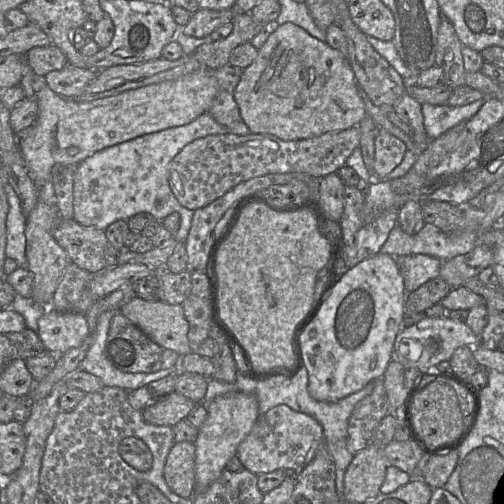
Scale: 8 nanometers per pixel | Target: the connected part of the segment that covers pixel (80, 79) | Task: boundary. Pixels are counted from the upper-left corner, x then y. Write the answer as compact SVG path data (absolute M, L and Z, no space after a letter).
M68 63L61 70L44 76L46 84L56 94L67 99L76 99L84 88L96 77L97 71Z

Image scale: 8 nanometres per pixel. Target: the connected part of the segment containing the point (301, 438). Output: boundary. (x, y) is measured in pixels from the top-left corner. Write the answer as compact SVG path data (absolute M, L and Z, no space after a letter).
M278 405L260 415L248 436L239 444L237 457L245 469L256 475L275 470L301 470L313 460L323 443L323 428L316 419L286 405Z

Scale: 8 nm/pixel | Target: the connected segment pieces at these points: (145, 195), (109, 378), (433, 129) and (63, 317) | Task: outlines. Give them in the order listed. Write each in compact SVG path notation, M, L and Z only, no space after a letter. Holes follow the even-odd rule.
M204 113L189 124L145 134L107 147L84 159L74 175L74 220L84 226L94 226L105 231L118 220L128 220L141 212L148 212L158 220L176 212L181 217L180 228L174 235L185 243L192 225L194 210L183 207L169 185L169 166L173 158L190 142L206 137L229 133L228 128ZM94 189L97 199L91 196Z
M120 311L103 312L94 332L94 342L88 350L79 369L99 377L106 387L119 387L126 391L141 388L150 382L160 380L170 374L179 372L179 365L154 373L126 373L116 368L106 356L106 340L115 314Z
M484 99L460 107L451 107L447 104L422 104L421 112L429 139L436 139L454 126L470 119L479 111L483 103Z
M50 307L40 317L38 335L46 350L55 355L79 347L89 335L85 314L57 312Z

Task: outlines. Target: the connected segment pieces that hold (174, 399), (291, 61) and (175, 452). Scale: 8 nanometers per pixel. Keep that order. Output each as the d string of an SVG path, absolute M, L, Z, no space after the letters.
M172 392L154 405L145 408L142 411L142 416L149 424L173 427L181 420L185 420L197 404L199 403Z
M290 22L279 25L253 63L243 69L234 99L251 133L271 134L284 141L358 126L367 115L348 59Z
M176 442L164 467L164 478L169 488L182 498L192 498L195 485L195 444Z

